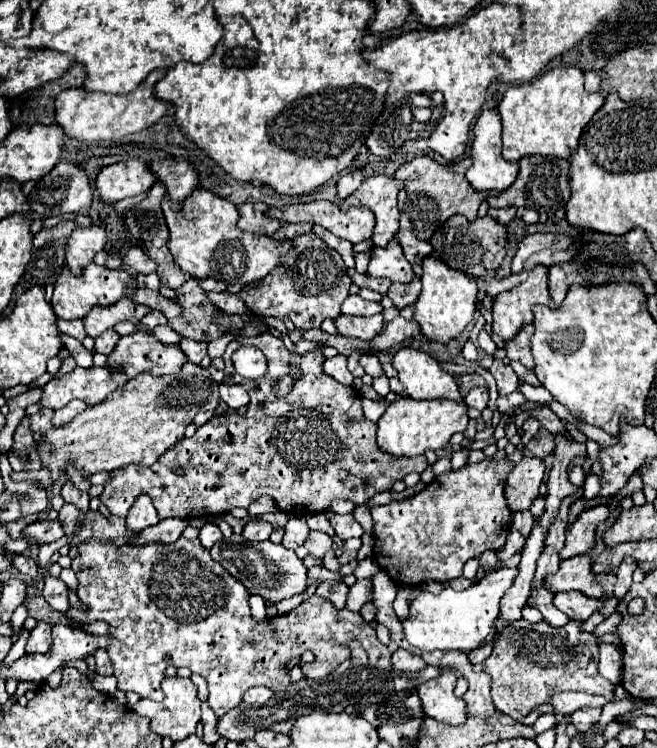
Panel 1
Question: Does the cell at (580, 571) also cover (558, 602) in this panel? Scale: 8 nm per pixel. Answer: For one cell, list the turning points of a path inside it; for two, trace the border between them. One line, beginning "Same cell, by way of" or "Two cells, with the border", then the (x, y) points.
Two cells, with the border (554, 593), (579, 591), (589, 598), (599, 599), (600, 601), (611, 598), (614, 595)

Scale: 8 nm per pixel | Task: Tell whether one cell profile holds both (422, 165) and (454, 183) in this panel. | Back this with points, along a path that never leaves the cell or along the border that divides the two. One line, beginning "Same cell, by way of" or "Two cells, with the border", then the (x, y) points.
Same cell, by way of (439, 169)

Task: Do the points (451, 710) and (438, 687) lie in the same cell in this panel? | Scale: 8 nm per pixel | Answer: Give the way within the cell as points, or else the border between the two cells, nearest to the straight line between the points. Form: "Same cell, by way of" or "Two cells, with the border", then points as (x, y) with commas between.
Same cell, by way of (444, 699)

